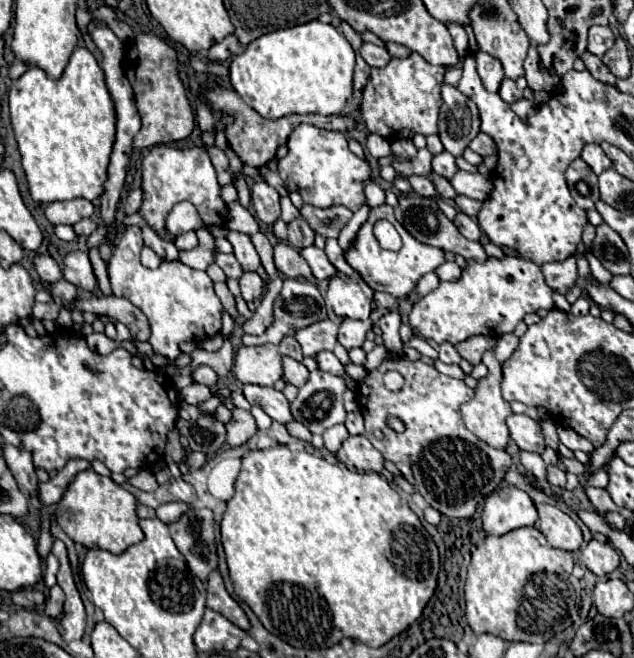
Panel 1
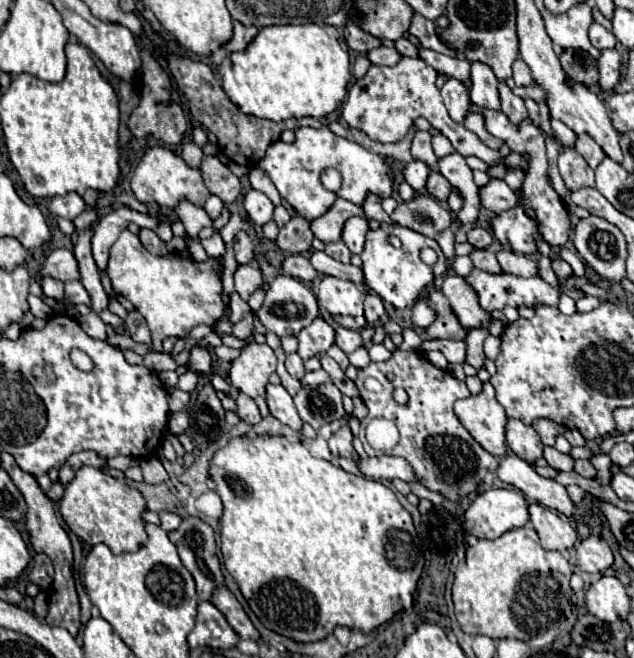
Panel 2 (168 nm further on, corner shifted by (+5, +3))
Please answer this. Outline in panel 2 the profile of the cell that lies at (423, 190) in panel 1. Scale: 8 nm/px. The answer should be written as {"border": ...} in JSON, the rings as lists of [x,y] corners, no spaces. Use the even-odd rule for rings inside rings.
{"border":[[[431,170],[429,176],[427,176],[425,190],[427,190],[431,196],[435,196],[439,202],[445,202],[447,196],[451,194],[451,184],[449,184],[437,170]]]}

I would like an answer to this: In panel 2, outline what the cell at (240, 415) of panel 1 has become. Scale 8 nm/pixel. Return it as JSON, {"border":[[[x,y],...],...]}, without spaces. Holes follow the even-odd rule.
{"border":[[[241,392],[241,394],[237,396],[235,404],[237,404],[237,410],[235,410],[235,414],[237,414],[241,420],[245,420],[247,424],[257,424],[257,422],[261,422],[259,408],[255,406],[255,402],[253,402],[249,396],[245,396],[245,394]]]}

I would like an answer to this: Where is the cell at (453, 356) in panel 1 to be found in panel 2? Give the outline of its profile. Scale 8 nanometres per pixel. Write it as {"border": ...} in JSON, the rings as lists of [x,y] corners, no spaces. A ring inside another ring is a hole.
{"border":[[[423,340],[421,346],[417,348],[419,352],[429,352],[429,350],[439,350],[443,352],[443,356],[451,362],[451,364],[463,364],[465,362],[465,342],[457,342],[457,340]]]}

